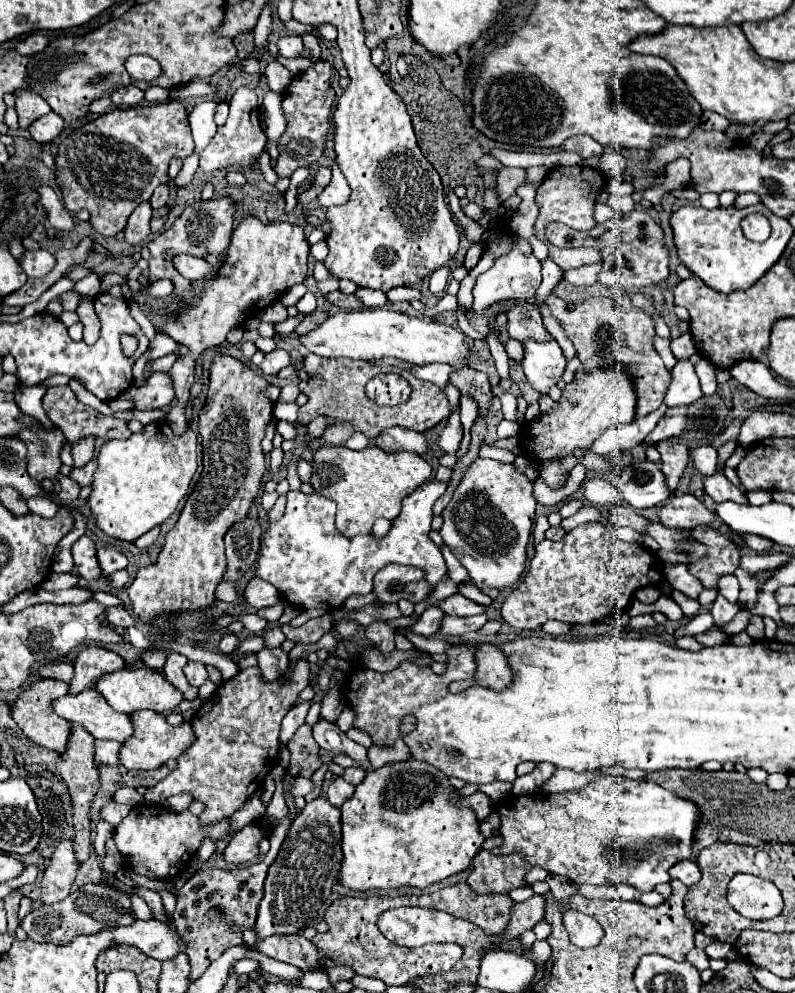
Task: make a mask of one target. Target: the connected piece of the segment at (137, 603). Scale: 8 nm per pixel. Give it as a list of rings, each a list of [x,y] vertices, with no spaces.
[[[228,354],[214,356],[210,390],[200,412],[204,470],[178,522],[166,534],[156,566],[138,570],[134,582],[128,586],[132,612],[140,622],[150,624],[162,614],[210,610],[216,604],[216,586],[226,574],[224,536],[238,520],[248,518],[266,470],[260,442],[274,418],[274,400],[266,396],[268,386],[272,384],[264,376],[238,358]]]

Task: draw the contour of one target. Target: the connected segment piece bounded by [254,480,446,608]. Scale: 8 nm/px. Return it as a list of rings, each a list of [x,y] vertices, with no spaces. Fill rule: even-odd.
[[[432,480],[406,496],[402,512],[392,522],[388,536],[380,540],[372,534],[360,534],[354,538],[342,536],[335,524],[334,501],[320,494],[306,496],[302,492],[288,492],[286,514],[282,520],[272,522],[264,532],[264,548],[254,576],[274,584],[282,598],[298,608],[318,608],[318,604],[340,608],[348,596],[368,594],[374,574],[390,562],[412,564],[424,570],[430,586],[436,586],[446,578],[446,564],[440,548],[428,534],[432,530],[432,506],[444,490],[446,484]]]

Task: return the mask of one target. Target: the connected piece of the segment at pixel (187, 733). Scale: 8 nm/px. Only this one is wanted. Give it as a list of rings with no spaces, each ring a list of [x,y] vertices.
[[[152,710],[134,712],[130,718],[132,718],[132,724],[134,724],[136,732],[130,740],[126,740],[122,744],[122,752],[120,752],[120,762],[128,770],[154,770],[154,768],[160,768],[166,762],[176,760],[178,756],[182,756],[182,752],[186,752],[186,748],[190,748],[190,744],[194,742],[194,730],[192,730],[190,722],[170,726],[162,714],[156,714]]]

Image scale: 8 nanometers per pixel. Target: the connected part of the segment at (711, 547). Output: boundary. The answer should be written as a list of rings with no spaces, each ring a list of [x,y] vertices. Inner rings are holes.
[[[694,528],[692,536],[708,546],[708,554],[704,560],[690,564],[690,572],[702,582],[704,588],[716,588],[718,576],[730,574],[738,568],[740,550],[736,554],[736,544],[724,534],[712,528]]]

